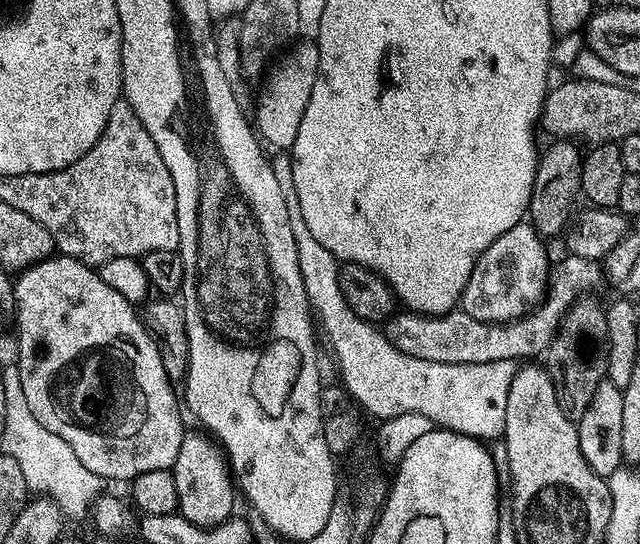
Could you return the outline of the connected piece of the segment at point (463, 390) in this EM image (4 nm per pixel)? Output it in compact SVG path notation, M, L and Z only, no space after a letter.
M287 194L286 211L290 219L290 231L294 231L294 239L298 247L298 267L302 271L302 279L306 287L308 304L318 322L319 332L328 340L332 348L332 357L336 360L336 369L340 372L339 384L354 398L365 414L368 413L380 421L389 421L394 415L410 415L421 413L430 419L433 426L449 429L467 437L477 439L503 438L506 423L506 395L510 395L510 383L514 379L517 362L498 359L498 363L430 363L430 359L414 359L414 355L406 355L406 351L398 351L390 339L373 322L364 321L354 311L350 311L350 303L346 303L346 295L342 295L340 286L341 262L306 227L306 219L302 219L302 206L298 203L298 195Z

